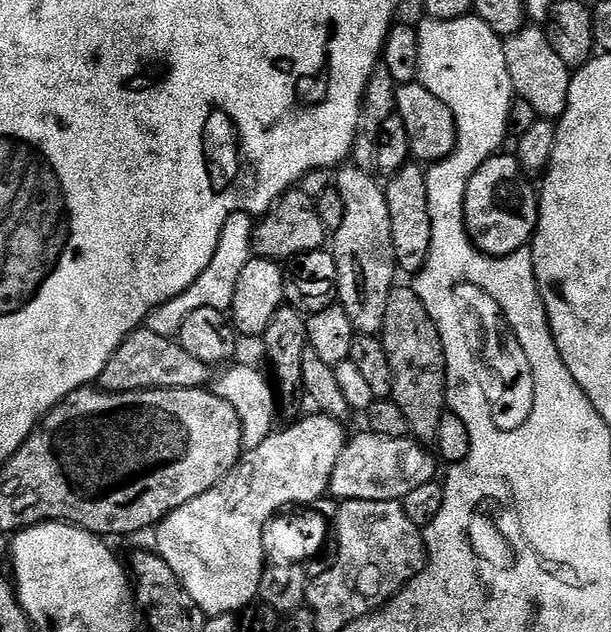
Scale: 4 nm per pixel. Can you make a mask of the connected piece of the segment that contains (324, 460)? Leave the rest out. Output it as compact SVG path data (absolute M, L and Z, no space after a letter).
M313 413L309 418L286 427L281 434L273 432L266 436L262 444L249 449L236 463L236 467L218 484L214 484L214 488L210 488L210 492L202 492L202 496L194 496L190 504L174 508L174 512L167 514L155 527L155 553L166 560L166 564L170 564L182 588L190 592L190 600L194 600L194 604L202 608L206 616L239 615L240 610L247 611L253 605L251 602L261 597L266 582L263 530L267 528L268 522L285 508L307 507L329 493L328 485L330 476L334 476L334 464L338 464L338 456L342 456L344 451L345 423L328 414Z

